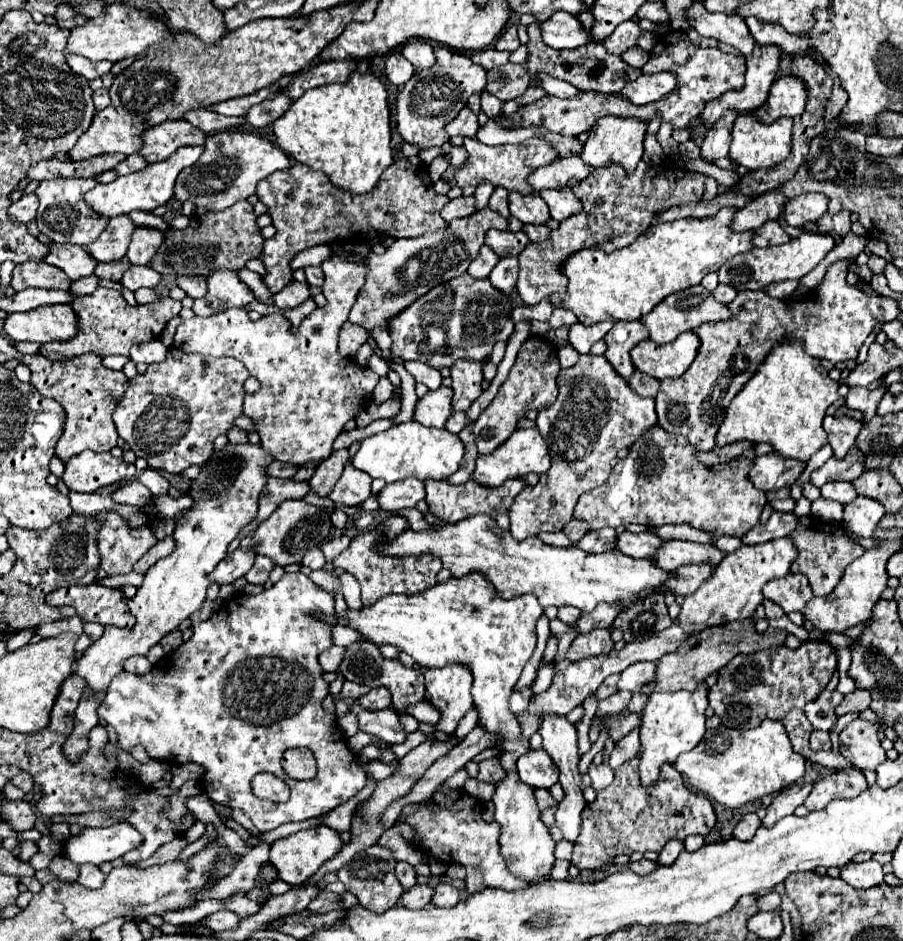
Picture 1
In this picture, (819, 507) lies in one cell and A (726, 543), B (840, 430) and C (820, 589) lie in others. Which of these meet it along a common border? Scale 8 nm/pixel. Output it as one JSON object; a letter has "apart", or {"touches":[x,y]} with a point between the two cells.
{"A":"apart","B":"apart","C":{"touches":[824,520]}}

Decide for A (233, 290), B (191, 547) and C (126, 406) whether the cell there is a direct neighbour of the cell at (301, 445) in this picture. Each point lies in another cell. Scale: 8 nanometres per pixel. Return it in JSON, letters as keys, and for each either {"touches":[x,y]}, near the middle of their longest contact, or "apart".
{"A":{"touches":[220,310]},"B":{"touches":[267,452]},"C":{"touches":[215,357]}}

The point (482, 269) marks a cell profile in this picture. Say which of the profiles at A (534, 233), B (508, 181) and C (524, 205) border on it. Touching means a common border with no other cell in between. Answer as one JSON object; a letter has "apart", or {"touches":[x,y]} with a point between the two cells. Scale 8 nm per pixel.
{"A":"apart","B":"apart","C":"apart"}

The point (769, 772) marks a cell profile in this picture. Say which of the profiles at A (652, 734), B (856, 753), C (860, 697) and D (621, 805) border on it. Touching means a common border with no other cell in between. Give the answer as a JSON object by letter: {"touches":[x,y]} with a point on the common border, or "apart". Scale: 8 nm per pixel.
{"A":{"touches":[691,748]},"B":"apart","C":"apart","D":{"touches":[689,785]}}

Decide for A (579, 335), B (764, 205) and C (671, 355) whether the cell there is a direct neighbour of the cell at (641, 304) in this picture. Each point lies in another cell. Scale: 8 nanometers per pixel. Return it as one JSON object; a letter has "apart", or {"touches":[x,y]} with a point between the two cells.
{"A":{"touches":[595,322]},"B":{"touches":[736,231]},"C":"apart"}

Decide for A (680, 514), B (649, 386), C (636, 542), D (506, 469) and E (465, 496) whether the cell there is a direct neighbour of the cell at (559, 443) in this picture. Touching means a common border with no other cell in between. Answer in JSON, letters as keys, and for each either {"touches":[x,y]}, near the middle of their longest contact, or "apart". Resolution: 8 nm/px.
{"A":{"touches":[591,490]},"B":{"touches":[638,392]},"C":"apart","D":{"touches":[547,447]},"E":{"touches":[518,493]}}

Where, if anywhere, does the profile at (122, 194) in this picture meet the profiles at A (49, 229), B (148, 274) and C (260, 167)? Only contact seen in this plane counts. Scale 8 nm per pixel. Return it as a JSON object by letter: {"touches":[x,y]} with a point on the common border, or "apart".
{"A":{"touches":[92,207]},"B":"apart","C":{"touches":[185,168]}}

